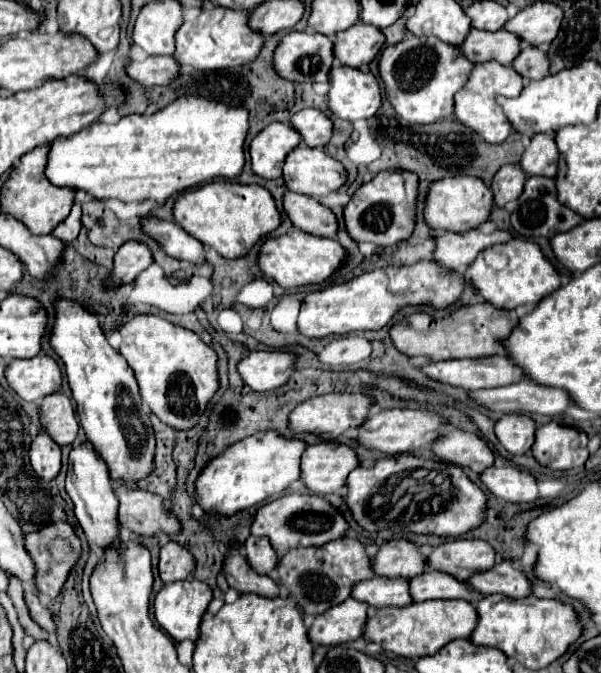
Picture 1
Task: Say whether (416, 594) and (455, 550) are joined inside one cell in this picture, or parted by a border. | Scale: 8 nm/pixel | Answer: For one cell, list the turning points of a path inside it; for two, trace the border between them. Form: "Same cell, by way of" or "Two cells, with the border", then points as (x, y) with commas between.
Two cells, with the border (425, 570), (437, 571), (440, 573), (444, 572), (444, 575), (452, 576), (452, 579), (457, 579), (463, 582), (467, 581)

